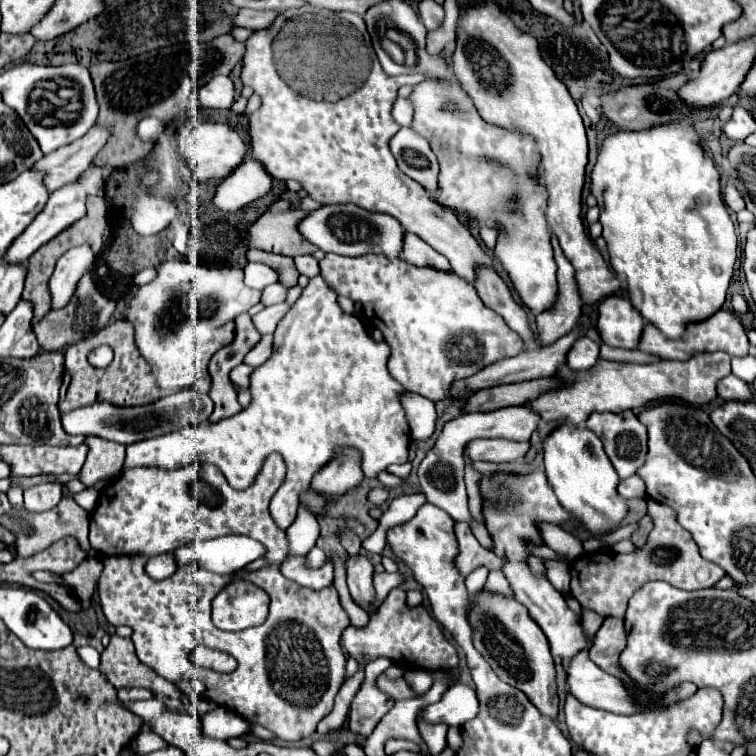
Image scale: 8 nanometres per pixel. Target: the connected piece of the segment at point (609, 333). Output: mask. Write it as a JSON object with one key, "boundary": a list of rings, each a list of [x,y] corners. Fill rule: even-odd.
{"boundary":[[[612,294],[600,302],[596,330],[606,344],[636,350],[642,328],[644,318],[636,312],[628,298]]]}

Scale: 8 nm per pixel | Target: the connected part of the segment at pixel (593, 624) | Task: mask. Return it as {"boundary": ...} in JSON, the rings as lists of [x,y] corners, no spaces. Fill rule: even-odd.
{"boundary":[[[582,609],[581,624],[589,639],[593,639],[595,633],[602,625],[604,618],[592,610]]]}

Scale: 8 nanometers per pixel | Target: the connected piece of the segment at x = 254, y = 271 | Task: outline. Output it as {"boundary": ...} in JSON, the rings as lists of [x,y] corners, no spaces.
{"boundary":[[[246,264],[244,268],[244,284],[256,290],[264,290],[268,284],[276,282],[276,272],[264,264]]]}

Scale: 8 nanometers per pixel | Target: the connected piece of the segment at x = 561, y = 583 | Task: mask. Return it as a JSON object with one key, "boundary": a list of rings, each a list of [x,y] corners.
{"boundary":[[[546,560],[545,566],[547,569],[546,576],[551,584],[561,594],[565,595],[570,590],[570,567],[568,564],[558,562],[557,560]]]}

